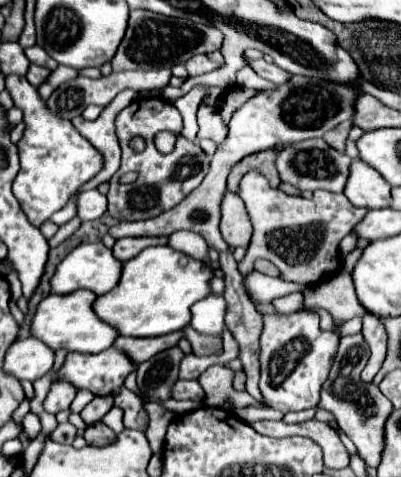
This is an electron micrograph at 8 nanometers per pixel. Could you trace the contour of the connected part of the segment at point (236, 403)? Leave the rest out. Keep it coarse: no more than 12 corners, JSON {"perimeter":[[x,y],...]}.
{"perimeter":[[220,365],[200,375],[206,391],[204,405],[232,407],[256,405],[246,391],[236,391],[228,383],[232,371]]}

